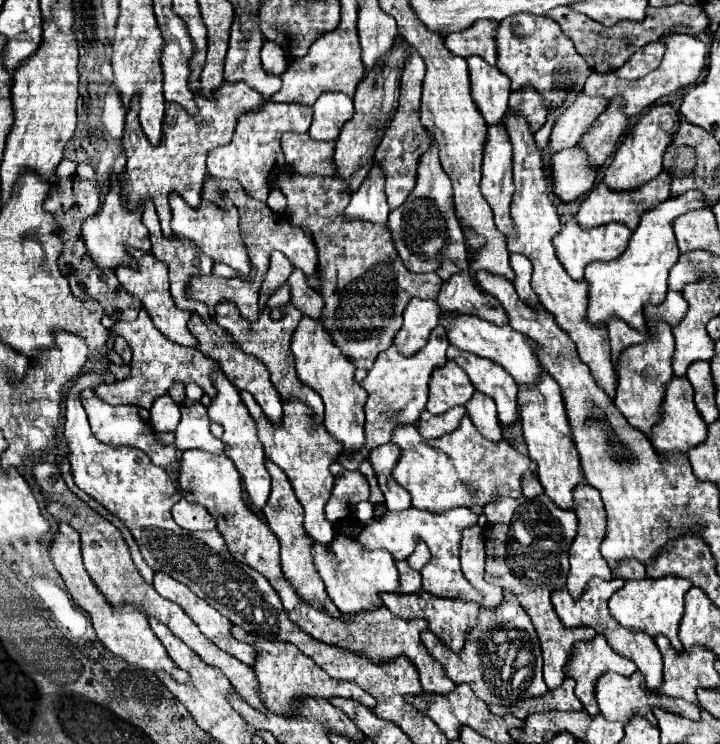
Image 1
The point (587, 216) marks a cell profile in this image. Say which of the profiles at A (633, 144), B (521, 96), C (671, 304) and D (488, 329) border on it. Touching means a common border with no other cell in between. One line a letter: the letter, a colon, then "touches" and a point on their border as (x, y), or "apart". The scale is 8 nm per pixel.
A: touches (633, 189)
B: apart
C: apart
D: apart

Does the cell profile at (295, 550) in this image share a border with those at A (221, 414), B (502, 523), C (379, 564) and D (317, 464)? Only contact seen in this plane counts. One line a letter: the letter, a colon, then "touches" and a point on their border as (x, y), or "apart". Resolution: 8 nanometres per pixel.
A: touches (270, 483)
B: apart
C: touches (322, 581)
D: touches (295, 496)

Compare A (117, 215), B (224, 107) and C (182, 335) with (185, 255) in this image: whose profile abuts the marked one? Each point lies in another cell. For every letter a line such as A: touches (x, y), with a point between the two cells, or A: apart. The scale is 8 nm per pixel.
A: touches (147, 230)
B: touches (158, 218)
C: touches (169, 284)

